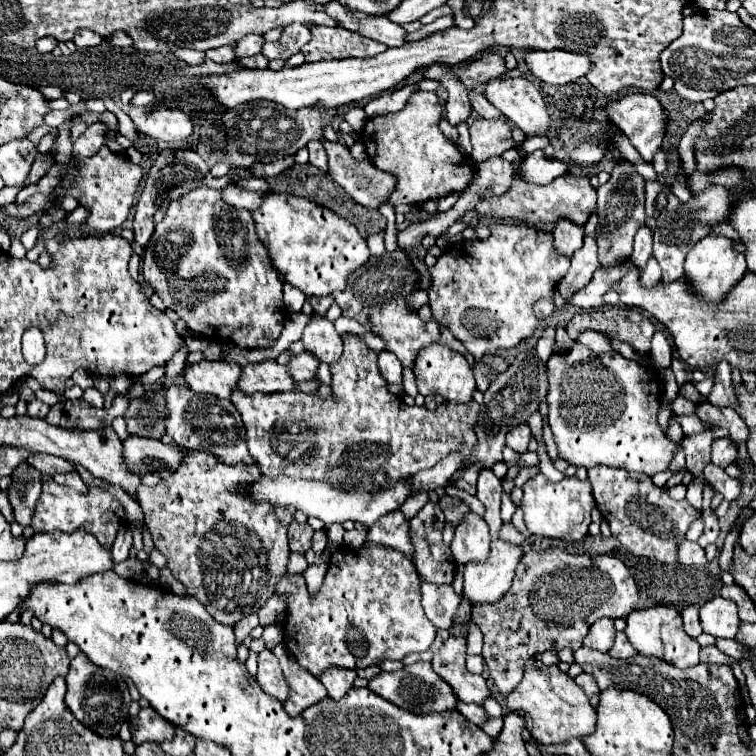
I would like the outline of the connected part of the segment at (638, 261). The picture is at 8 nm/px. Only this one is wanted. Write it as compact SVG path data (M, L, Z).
M640 227L634 239L634 253L632 253L632 261L636 267L644 269L646 261L652 255L652 231L648 227Z

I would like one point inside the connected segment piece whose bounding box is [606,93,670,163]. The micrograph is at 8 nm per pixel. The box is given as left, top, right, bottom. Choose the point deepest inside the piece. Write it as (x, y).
(640, 116)

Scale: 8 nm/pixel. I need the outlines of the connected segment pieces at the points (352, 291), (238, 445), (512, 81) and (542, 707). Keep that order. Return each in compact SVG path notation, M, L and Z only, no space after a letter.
M398 249L396 253L384 253L382 257L370 257L368 267L362 265L360 269L356 269L346 289L348 295L352 297L336 297L338 299L336 303L342 307L342 315L366 327L372 327L372 331L386 341L386 349L394 351L404 367L414 365L416 353L424 345L440 343L463 354L469 365L474 368L474 357L448 329L440 327L436 321L422 323L416 313L408 313L408 307L404 305L404 297L412 293L414 287L416 287L416 269L412 269L408 255L402 249Z
M172 385L166 391L166 403L170 409L166 433L180 447L188 451L198 449L198 451L212 453L226 465L254 463L244 441L244 425L240 421L240 413L236 413L236 407L228 399L220 399L212 395L198 395L198 393L192 393L186 385Z
M496 77L486 83L484 97L512 119L524 133L548 135L550 117L538 89L524 77Z
M528 657L524 663L524 675L518 687L506 697L508 709L526 711L532 717L532 737L542 745L566 743L572 737L582 739L584 735L594 733L596 709L588 703L584 691L574 683L572 677L562 673L558 665L538 667L536 657Z

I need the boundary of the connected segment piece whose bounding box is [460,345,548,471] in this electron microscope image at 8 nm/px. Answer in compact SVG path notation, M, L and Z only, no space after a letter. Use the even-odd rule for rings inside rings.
M534 345L524 349L508 367L508 371L500 373L484 393L484 403L478 413L478 421L474 425L474 433L478 437L478 443L472 449L472 457L466 459L460 467L460 471L466 471L472 465L478 465L482 469L492 469L496 463L502 461L502 447L506 445L506 433L508 429L528 421L528 417L538 409L540 399L548 393L548 381L546 381L546 369L542 361L536 357Z

